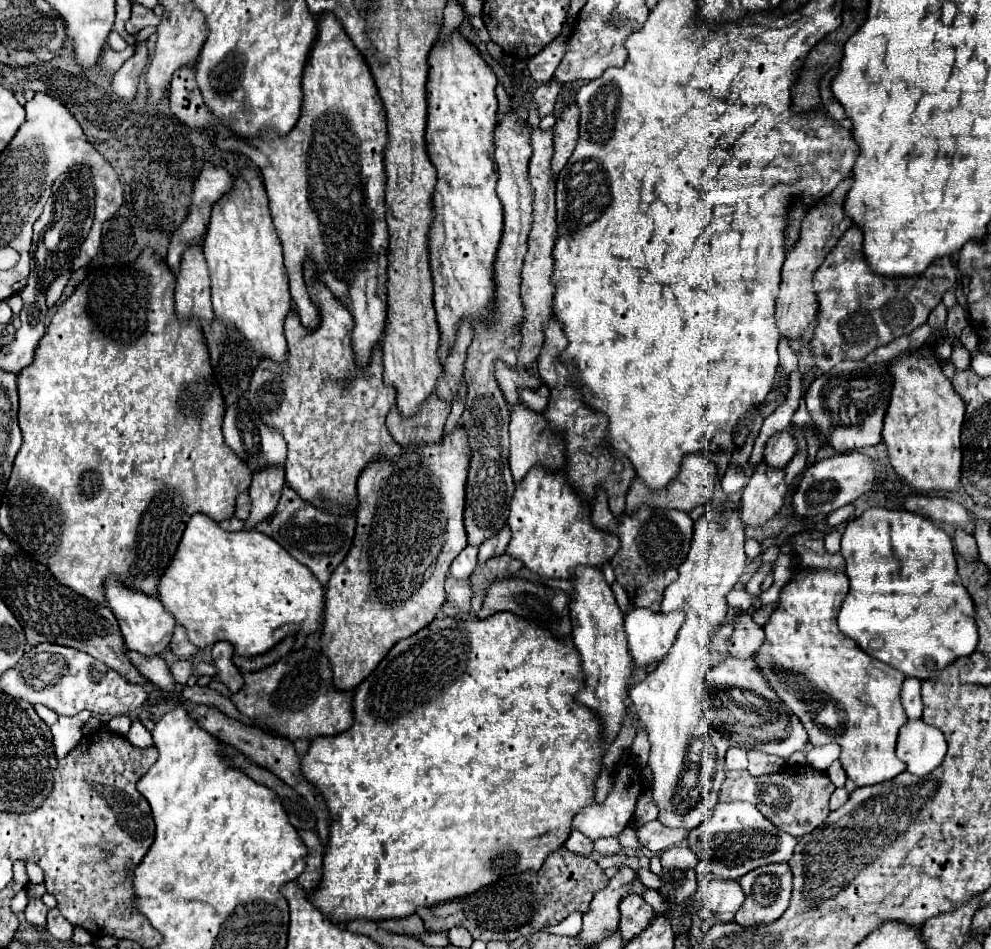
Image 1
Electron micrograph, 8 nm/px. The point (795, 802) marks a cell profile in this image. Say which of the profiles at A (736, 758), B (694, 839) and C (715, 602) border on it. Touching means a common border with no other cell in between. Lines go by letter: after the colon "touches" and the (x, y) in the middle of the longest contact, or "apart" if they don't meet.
A: touches (736, 769)
B: touches (763, 816)
C: touches (723, 780)

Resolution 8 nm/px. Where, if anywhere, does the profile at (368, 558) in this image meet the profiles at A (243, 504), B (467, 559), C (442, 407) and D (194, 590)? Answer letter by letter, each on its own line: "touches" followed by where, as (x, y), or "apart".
A: apart
B: touches (455, 558)
C: touches (425, 444)
D: touches (324, 607)

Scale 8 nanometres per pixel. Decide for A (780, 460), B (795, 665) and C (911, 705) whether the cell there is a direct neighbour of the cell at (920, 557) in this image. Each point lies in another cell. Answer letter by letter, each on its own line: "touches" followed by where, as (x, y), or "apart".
A: apart
B: touches (855, 640)
C: touches (916, 677)

